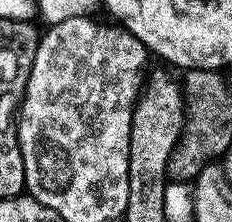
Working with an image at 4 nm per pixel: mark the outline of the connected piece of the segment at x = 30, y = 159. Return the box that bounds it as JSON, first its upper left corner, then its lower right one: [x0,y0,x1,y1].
[16,16,146,206]

